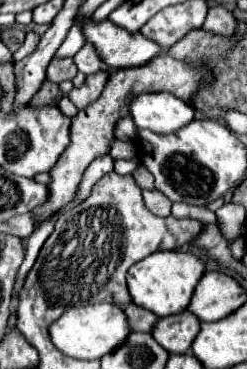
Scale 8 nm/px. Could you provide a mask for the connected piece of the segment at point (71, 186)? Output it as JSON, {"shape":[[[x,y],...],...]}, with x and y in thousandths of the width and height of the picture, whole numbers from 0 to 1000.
{"shape":[[[652,144],[652,154],[628,154],[611,171],[579,176],[579,182],[449,192],[441,220],[433,220],[417,252],[401,257],[401,268],[377,274],[360,290],[344,290],[287,322],[287,393],[255,409],[255,425],[239,425],[239,447],[223,447],[223,458],[206,458],[206,469],[198,469],[206,474],[206,496],[190,501],[198,545],[158,556],[158,566],[126,572],[126,577],[142,577],[142,615],[158,615],[174,599],[206,593],[223,577],[239,577],[247,566],[263,566],[279,550],[304,545],[320,491],[336,485],[352,447],[377,431],[441,415],[449,388],[466,382],[466,339],[490,317],[522,312],[522,279],[538,263],[555,263],[571,252],[676,247],[676,252],[700,252],[709,263],[757,274],[789,257],[789,247],[806,241],[806,225],[830,225],[846,214],[854,214],[854,203],[814,171],[749,176],[741,165],[700,165],[700,154],[684,154],[676,144]]]}

